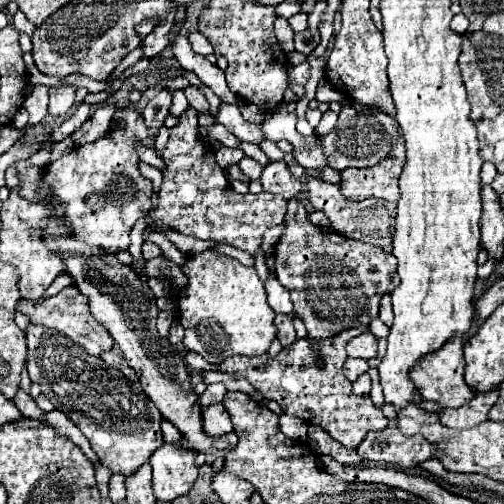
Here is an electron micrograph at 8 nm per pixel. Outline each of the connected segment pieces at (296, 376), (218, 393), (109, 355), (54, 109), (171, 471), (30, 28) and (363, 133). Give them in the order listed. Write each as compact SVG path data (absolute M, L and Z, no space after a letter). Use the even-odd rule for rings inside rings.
M348 328L338 332L338 336L318 340L318 344L310 338L298 338L290 348L282 348L276 356L234 356L224 360L220 370L246 378L264 398L276 400L284 414L320 426L338 444L354 450L362 444L368 432L382 432L382 428L388 426L388 418L374 406L372 398L368 394L354 394L352 382L342 372L342 364L348 358L344 346L352 336L362 332L364 330L360 328ZM318 358L322 358L324 366L318 364Z
M210 384L208 390L204 394L200 394L198 398L198 406L210 406L210 404L220 404L222 396L226 394L226 388L222 384Z
M114 346L114 348L108 350L108 352L104 352L100 358L102 358L108 366L118 368L128 380L138 380L138 376L134 376L134 370L126 364L126 360L122 360L122 352L118 352L118 346Z
M64 88L50 90L48 114L52 114L52 116L64 116L70 110L72 104L74 104L74 90L64 90Z
M164 442L152 456L152 488L158 500L170 502L182 494L188 494L198 478L196 466L198 452L182 448L180 442Z
M20 10L14 14L12 24L14 24L14 28L16 28L20 34L32 34L32 32L34 32L34 28L36 28L32 22L28 22L28 20L26 20L26 16L24 16Z
M344 100L336 128L328 136L322 136L322 146L330 168L336 170L344 170L348 166L370 168L388 156L394 140L398 140L398 122L392 116L376 112L372 108L356 110L348 100Z

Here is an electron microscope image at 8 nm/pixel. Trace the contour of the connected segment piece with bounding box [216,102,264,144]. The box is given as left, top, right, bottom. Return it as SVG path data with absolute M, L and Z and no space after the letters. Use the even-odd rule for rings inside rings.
M220 104L218 110L216 110L216 120L220 124L224 124L236 138L240 140L246 140L246 142L254 142L254 144L260 144L262 142L262 132L258 126L252 126L248 124L242 114L240 114L240 108L236 104Z

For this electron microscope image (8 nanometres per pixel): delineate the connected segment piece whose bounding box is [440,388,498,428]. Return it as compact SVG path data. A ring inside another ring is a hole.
M492 388L486 394L476 392L474 398L462 408L444 408L440 414L440 422L448 428L472 428L484 420L488 420L488 410L498 400L498 388Z

